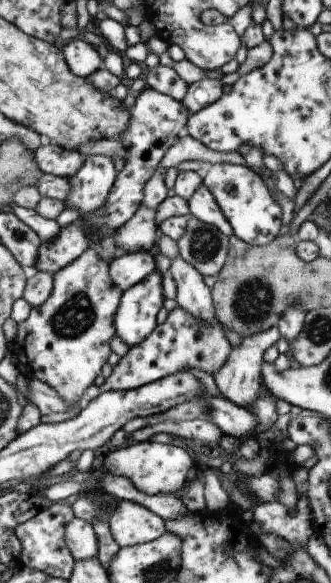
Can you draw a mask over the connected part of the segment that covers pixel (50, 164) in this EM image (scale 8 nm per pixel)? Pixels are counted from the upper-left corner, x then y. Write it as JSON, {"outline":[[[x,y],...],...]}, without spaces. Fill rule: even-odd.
{"outline":[[[54,143],[41,145],[34,152],[34,157],[41,172],[65,178],[75,174],[85,159],[77,151],[58,147]]]}

